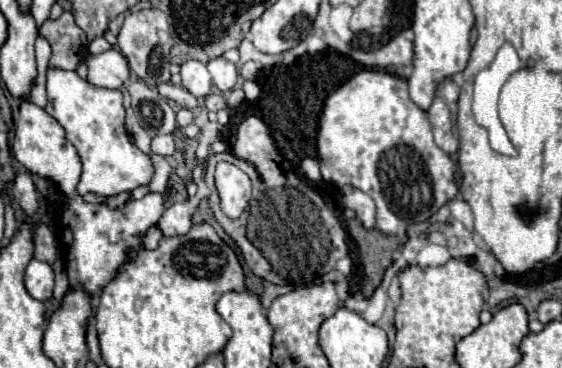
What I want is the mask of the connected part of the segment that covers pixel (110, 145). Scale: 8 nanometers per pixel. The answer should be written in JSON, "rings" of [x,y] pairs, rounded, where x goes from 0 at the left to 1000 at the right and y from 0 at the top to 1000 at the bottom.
{"rings":[[[85,190],[82,245],[82,304],[114,348],[117,375],[132,391],[146,440],[146,478],[135,505],[139,527],[149,533],[164,522],[178,533],[199,533],[270,489],[274,451],[267,429],[231,386],[231,370],[221,348],[224,304],[217,288],[217,255],[210,245],[171,239],[125,190]]]}

